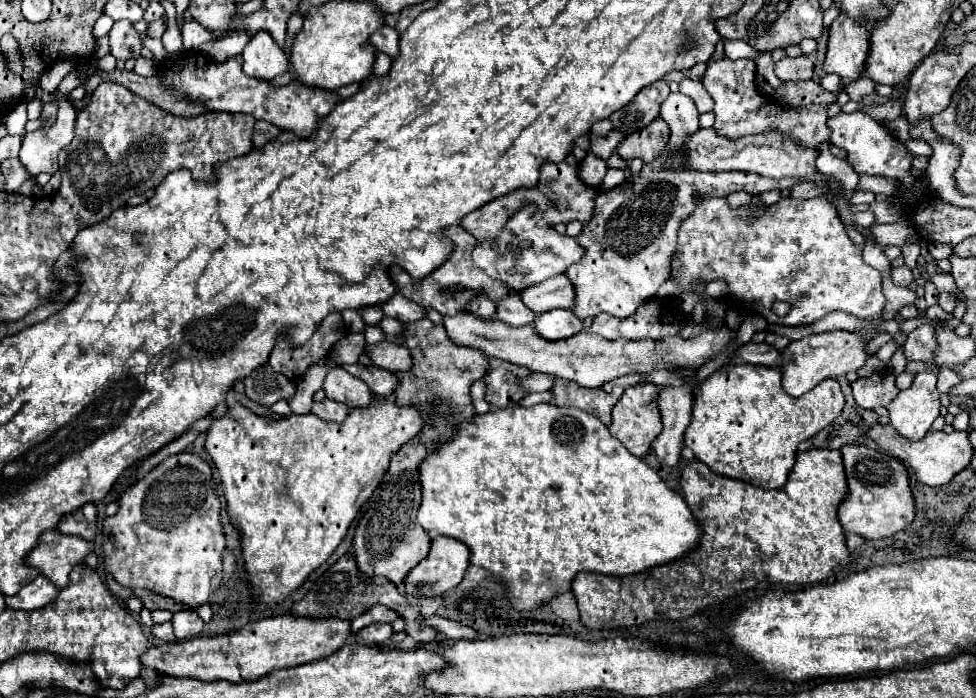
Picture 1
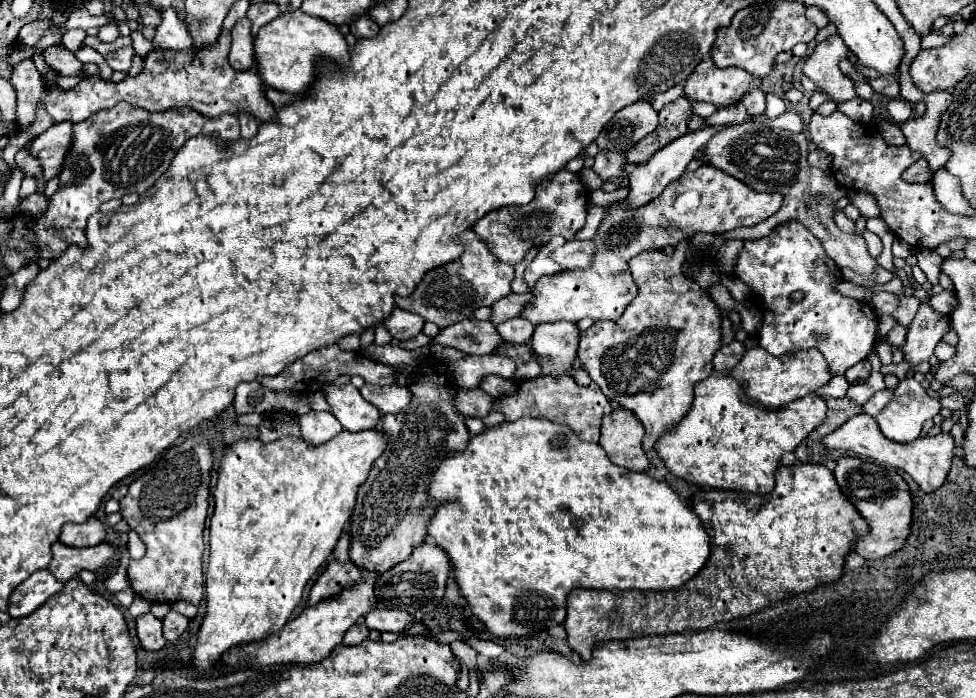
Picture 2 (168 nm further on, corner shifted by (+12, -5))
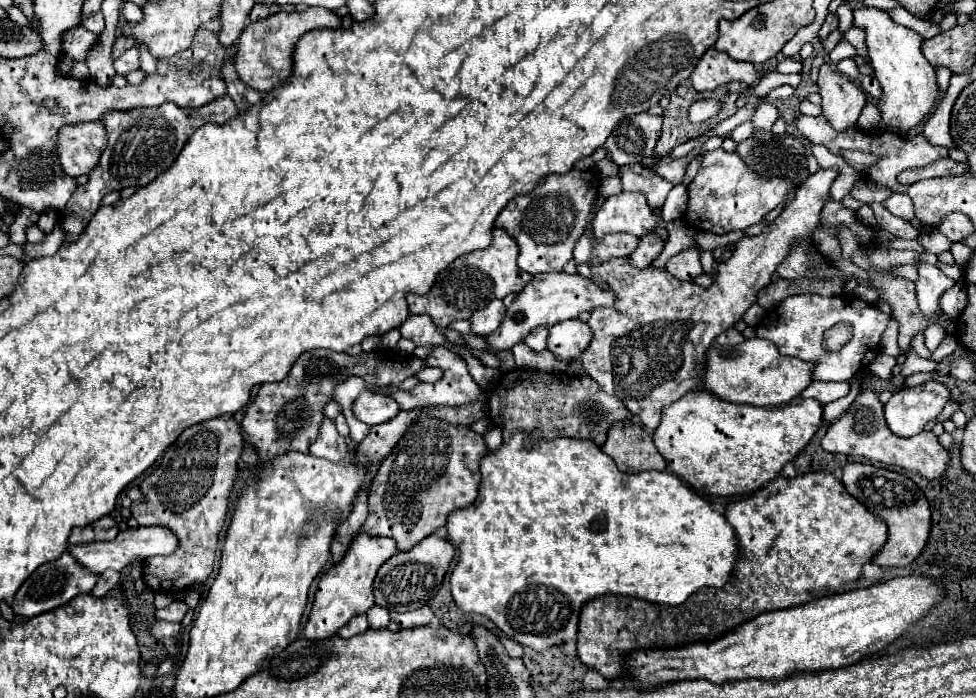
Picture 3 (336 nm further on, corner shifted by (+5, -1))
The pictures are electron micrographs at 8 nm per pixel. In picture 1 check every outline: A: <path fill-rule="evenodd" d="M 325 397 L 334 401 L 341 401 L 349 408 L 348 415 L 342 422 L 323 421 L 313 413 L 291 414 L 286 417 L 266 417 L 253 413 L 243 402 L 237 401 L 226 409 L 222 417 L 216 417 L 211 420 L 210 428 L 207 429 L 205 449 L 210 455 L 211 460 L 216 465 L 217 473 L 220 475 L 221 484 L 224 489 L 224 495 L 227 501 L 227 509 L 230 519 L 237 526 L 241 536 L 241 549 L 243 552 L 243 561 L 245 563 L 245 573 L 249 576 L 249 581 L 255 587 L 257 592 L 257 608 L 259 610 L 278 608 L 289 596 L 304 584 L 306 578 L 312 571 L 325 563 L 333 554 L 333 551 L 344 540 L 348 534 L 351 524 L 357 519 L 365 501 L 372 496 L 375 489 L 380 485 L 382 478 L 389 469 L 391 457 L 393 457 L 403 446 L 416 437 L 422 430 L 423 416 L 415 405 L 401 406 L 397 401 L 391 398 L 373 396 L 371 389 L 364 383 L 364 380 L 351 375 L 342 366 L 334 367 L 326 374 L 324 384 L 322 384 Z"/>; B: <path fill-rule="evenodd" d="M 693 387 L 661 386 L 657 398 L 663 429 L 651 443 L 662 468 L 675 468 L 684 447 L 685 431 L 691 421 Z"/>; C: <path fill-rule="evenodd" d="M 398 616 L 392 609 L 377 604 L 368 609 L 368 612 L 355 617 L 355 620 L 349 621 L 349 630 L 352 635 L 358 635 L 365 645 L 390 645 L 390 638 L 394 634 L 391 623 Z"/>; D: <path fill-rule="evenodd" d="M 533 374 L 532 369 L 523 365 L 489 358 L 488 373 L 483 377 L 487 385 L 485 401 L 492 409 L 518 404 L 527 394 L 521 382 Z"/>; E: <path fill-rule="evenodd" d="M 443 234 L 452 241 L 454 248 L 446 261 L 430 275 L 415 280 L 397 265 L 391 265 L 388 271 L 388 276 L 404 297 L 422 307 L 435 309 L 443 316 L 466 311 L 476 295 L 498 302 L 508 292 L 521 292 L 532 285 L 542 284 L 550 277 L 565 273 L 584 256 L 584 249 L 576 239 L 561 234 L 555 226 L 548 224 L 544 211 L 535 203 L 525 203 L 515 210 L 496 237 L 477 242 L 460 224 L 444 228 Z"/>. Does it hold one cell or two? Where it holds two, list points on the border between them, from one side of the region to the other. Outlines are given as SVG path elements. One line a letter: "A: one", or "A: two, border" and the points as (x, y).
A: two, border (373, 396), (368, 404), (349, 408)
B: one
C: two, border (390, 624), (388, 622), (368, 624), (356, 634)
D: one
E: two, border (476, 241), (470, 256), (471, 261), (491, 278), (501, 280), (511, 291)

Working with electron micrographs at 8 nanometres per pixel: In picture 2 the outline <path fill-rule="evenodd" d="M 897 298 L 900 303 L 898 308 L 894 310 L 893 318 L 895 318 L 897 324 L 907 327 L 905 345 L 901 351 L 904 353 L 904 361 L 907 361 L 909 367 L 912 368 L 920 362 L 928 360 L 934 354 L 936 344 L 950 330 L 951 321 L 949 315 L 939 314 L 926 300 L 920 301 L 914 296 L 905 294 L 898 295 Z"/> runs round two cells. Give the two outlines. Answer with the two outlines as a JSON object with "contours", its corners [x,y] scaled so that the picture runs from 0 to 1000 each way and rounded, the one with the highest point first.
{"contours":[[[[927,421],[920,423],[919,427],[922,434],[920,441],[916,444],[915,456],[917,456],[919,464],[929,468],[934,463],[934,457],[938,456],[944,431],[936,424],[929,424]]],[[[945,430],[934,463],[929,467],[927,494],[923,501],[931,526],[951,516],[957,507],[959,493],[974,470],[972,451],[962,450],[953,434]]]]}

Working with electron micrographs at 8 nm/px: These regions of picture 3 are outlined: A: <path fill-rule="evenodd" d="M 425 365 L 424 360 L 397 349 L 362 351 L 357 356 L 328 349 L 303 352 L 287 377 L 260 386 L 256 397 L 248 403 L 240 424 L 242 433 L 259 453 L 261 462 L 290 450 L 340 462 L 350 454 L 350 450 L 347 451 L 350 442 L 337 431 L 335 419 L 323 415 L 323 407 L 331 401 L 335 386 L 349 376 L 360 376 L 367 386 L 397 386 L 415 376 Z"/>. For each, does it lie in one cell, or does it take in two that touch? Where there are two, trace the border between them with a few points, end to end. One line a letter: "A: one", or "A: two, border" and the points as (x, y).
A: two, border (323, 416), (319, 423), (317, 435), (308, 448), (309, 452)

